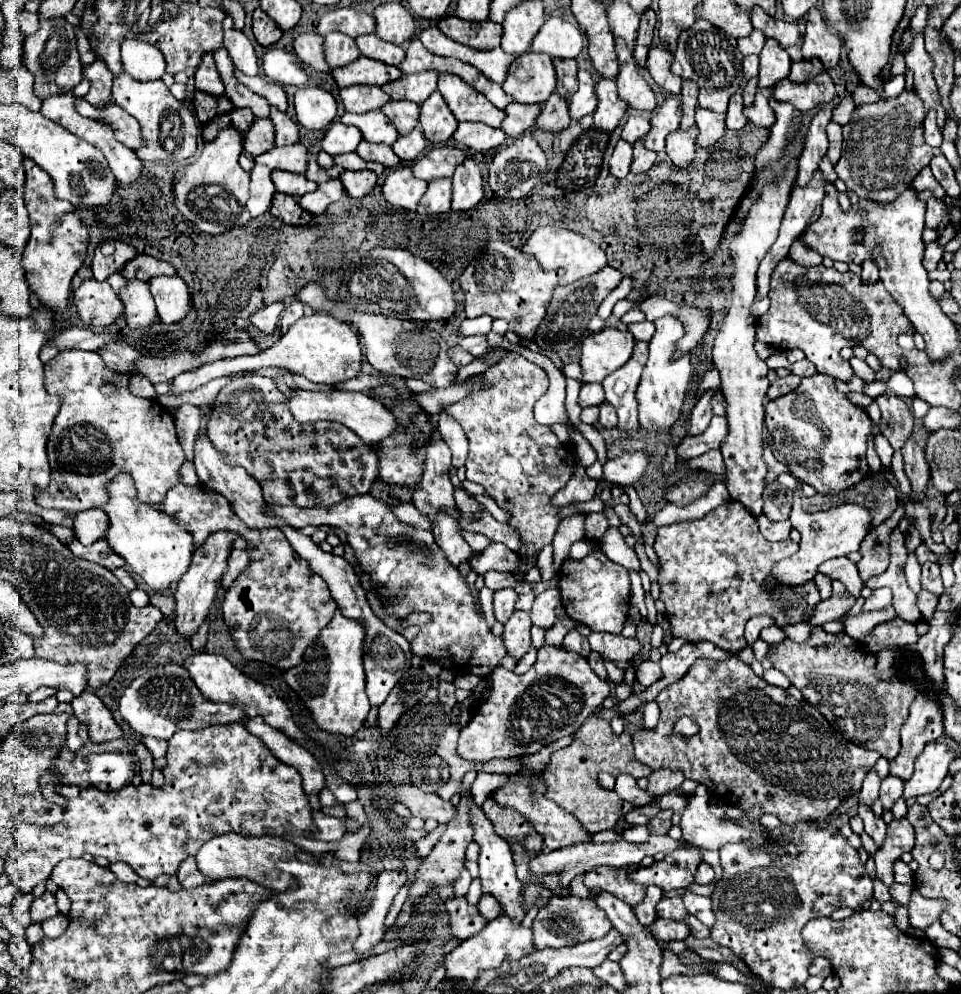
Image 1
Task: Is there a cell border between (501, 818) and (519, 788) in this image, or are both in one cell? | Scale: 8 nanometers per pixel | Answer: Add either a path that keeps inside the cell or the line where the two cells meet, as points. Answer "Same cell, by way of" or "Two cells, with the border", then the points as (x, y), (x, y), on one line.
Two cells, with the border (492, 794), (492, 797), (502, 807), (519, 811), (530, 821), (531, 826), (539, 833), (539, 836), (543, 837), (541, 851)

